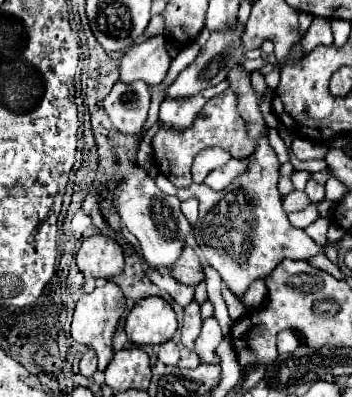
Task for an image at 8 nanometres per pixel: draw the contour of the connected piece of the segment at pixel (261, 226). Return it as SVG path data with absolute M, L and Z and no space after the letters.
M237 63L229 71L227 79L231 81L231 89L239 97L239 111L249 125L249 133L259 143L257 151L249 157L249 169L223 191L213 191L205 183L191 183L187 189L177 189L162 173L154 176L151 170L150 175L165 194L199 201L199 219L193 229L197 245L209 265L219 271L223 283L235 295L243 295L251 281L265 279L285 257L311 259L319 253L325 253L325 249L315 245L315 241L311 241L311 237L307 237L303 229L291 227L287 221L287 213L281 207L281 195L277 193L279 163L277 155L269 147L267 135L263 135L265 121L259 111L259 97L249 83L251 75L241 69L241 63Z

